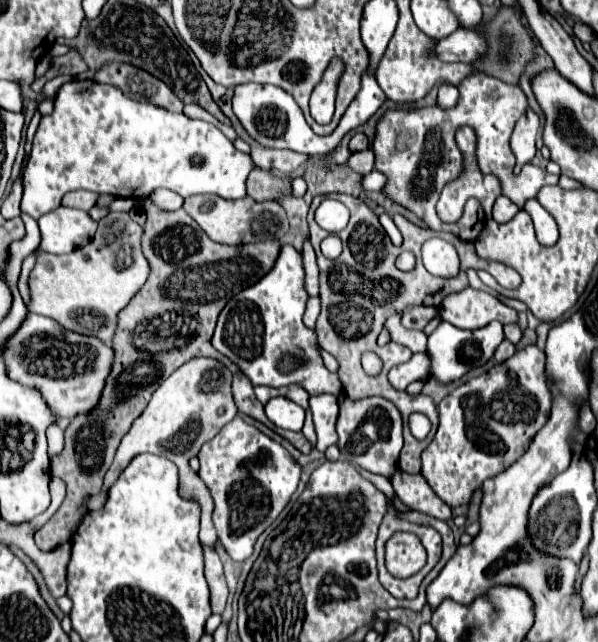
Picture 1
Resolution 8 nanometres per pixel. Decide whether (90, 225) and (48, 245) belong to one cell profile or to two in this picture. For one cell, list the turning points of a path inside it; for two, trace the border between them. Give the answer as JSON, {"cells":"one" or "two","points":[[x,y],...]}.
{"cells":"one","points":[[68,234]]}

